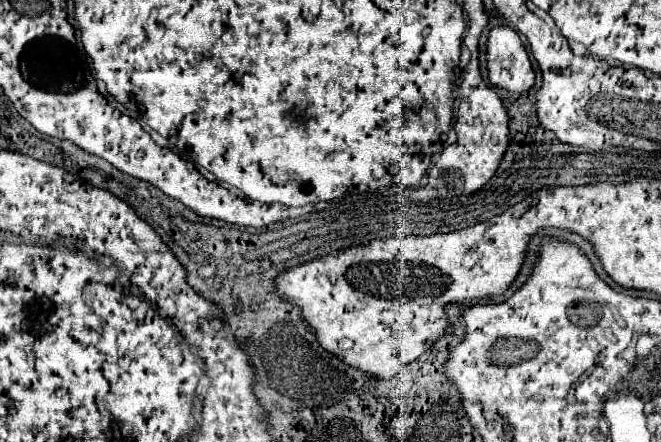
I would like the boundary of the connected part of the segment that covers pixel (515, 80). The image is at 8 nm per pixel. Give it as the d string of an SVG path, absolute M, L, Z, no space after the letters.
M493 28L487 42L489 82L497 88L525 94L535 84L529 56L513 28Z

